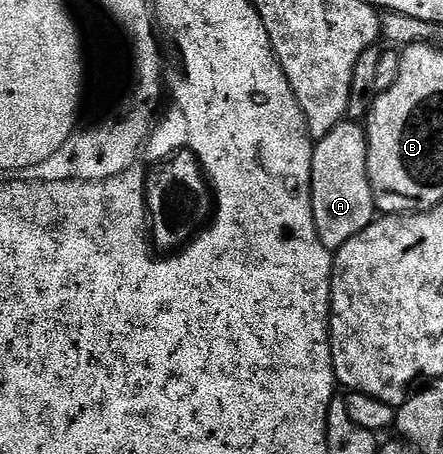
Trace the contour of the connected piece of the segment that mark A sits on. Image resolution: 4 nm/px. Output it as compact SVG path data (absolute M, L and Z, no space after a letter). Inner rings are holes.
M344 119L331 128L330 133L322 134L313 145L313 163L311 164L311 206L315 216L315 226L323 246L337 251L353 235L365 231L371 222L376 220L375 197L377 190L371 186L367 170L367 134L362 124L354 120Z

